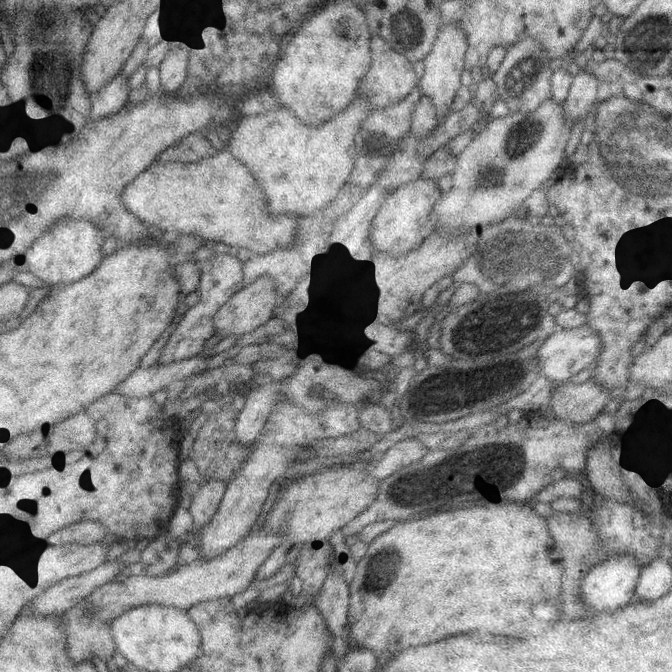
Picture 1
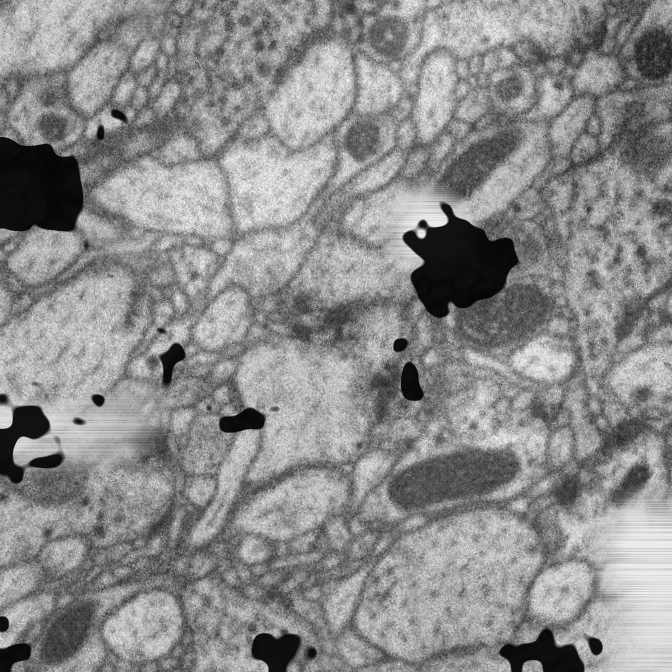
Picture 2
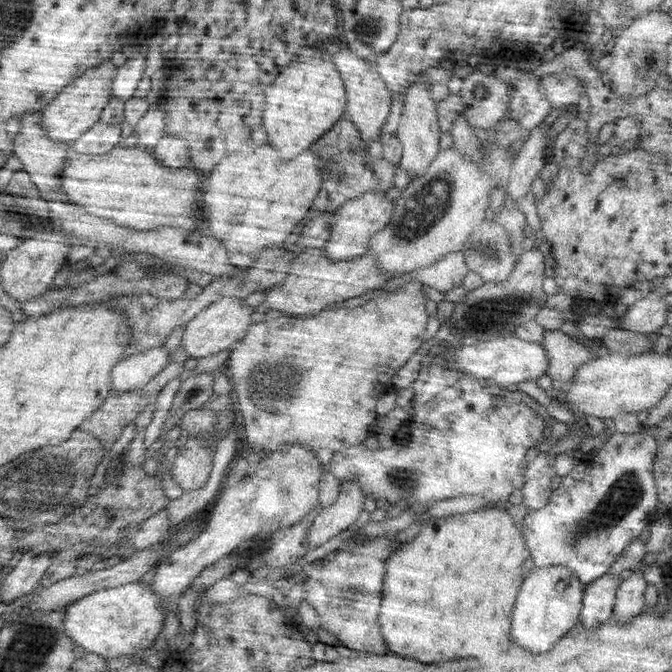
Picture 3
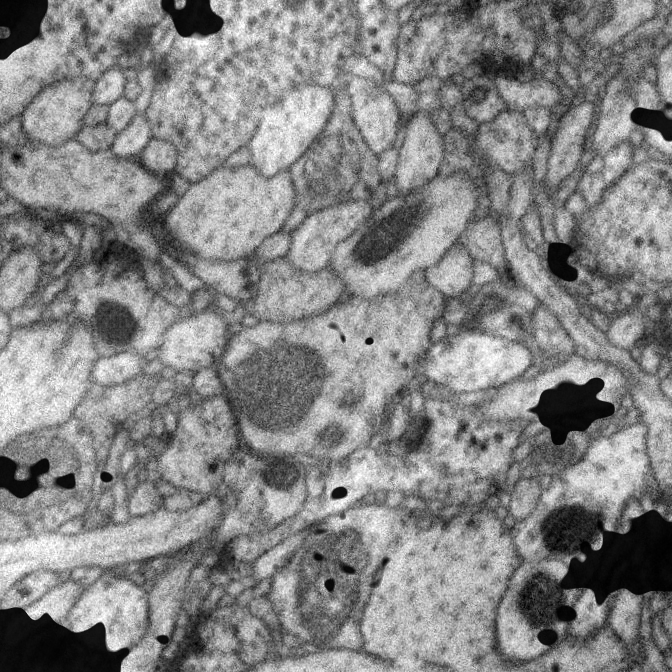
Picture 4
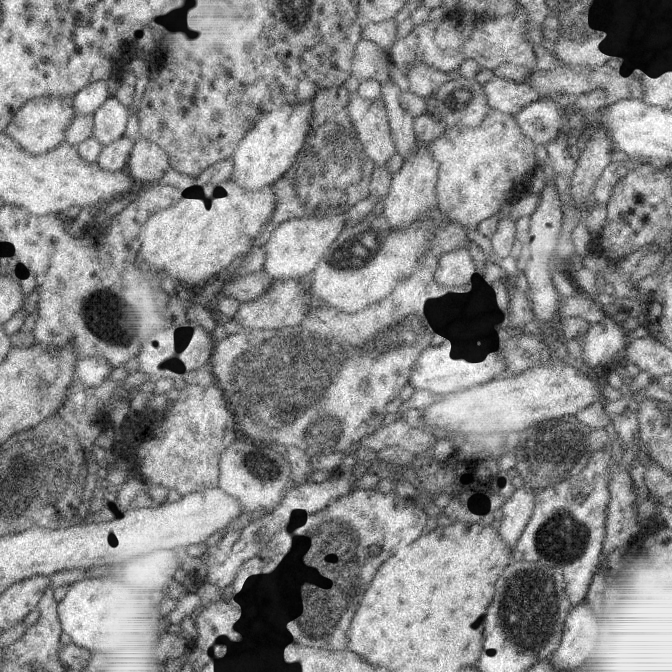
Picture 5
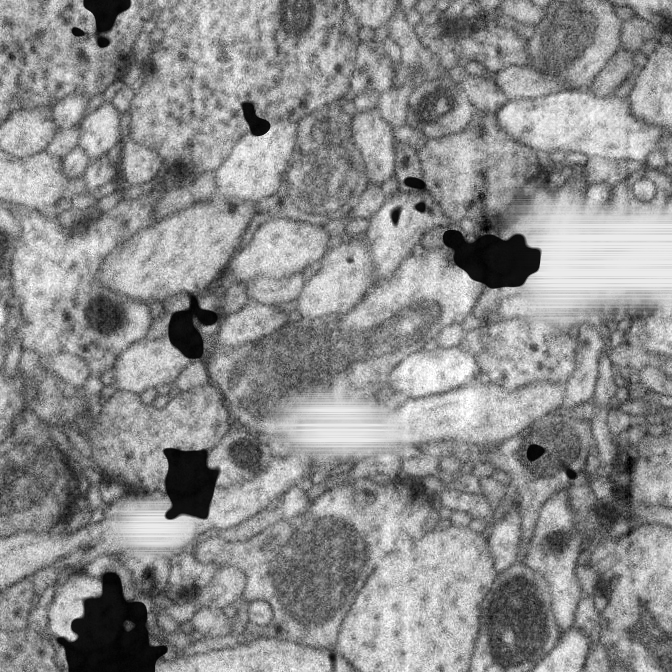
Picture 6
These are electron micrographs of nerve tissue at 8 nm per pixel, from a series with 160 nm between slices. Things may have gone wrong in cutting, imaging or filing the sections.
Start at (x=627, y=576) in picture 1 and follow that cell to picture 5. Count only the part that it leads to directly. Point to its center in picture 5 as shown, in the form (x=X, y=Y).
(x=524, y=627)

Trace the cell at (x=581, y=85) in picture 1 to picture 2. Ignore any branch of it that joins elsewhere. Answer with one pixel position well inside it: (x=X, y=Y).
(x=571, y=123)

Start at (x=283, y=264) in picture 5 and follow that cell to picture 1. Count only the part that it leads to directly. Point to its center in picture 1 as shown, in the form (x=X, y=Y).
(x=409, y=215)

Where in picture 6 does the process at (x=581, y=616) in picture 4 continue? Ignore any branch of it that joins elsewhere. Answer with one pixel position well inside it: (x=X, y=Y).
(x=564, y=666)

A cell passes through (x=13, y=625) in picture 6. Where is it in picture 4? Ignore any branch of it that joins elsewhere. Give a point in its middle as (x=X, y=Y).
(x=31, y=589)

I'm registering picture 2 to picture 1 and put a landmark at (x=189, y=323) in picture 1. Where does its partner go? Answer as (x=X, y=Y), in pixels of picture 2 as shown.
(x=181, y=321)

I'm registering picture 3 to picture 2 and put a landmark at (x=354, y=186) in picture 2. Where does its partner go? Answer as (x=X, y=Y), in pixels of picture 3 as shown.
(x=355, y=188)

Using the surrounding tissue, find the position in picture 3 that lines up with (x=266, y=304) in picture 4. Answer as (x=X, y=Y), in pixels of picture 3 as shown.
(x=274, y=302)

